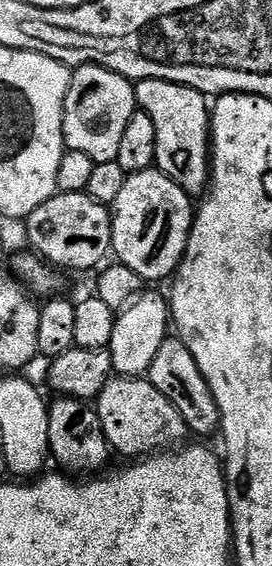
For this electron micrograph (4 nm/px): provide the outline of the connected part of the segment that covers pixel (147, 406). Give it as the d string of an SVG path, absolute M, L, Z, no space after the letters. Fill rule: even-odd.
M112 377L103 386L97 400L97 410L103 436L107 438L108 448L119 455L135 455L131 457L146 457L152 453L162 453L168 449L175 449L188 438L189 432L185 425L185 417L169 405L169 401L157 390L147 377Z

